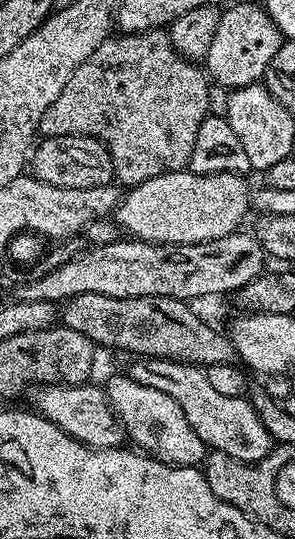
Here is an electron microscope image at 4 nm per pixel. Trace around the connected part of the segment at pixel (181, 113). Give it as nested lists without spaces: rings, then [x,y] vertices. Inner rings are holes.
[[[167,29],[144,30],[141,34],[120,32],[110,36],[94,52],[94,56],[82,60],[82,64],[74,68],[74,76],[70,76],[70,80],[66,80],[66,88],[58,92],[58,100],[46,108],[39,133],[46,138],[71,134],[96,138],[112,153],[115,181],[121,187],[131,188],[146,180],[154,180],[154,176],[187,167],[190,152],[194,152],[198,128],[202,128],[202,120],[209,117],[209,85],[207,73],[172,47]]]

